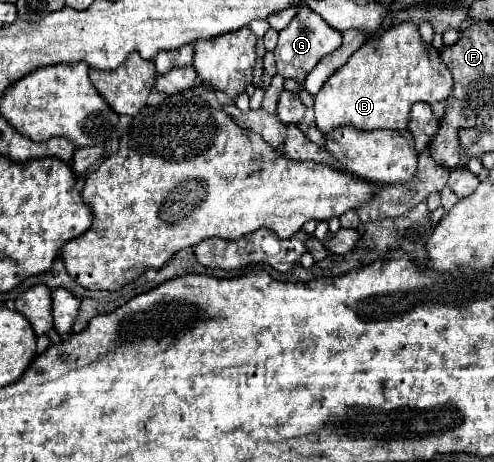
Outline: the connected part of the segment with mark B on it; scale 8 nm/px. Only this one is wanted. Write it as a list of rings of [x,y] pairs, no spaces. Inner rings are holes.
[[[403,22],[399,26],[389,28],[377,38],[367,40],[355,54],[347,60],[345,66],[341,66],[331,78],[323,84],[323,88],[315,96],[315,126],[329,134],[343,126],[353,126],[357,130],[407,130],[411,106],[415,102],[439,102],[447,100],[453,94],[453,76],[449,66],[441,60],[441,54],[427,46],[417,30],[417,24]]]

